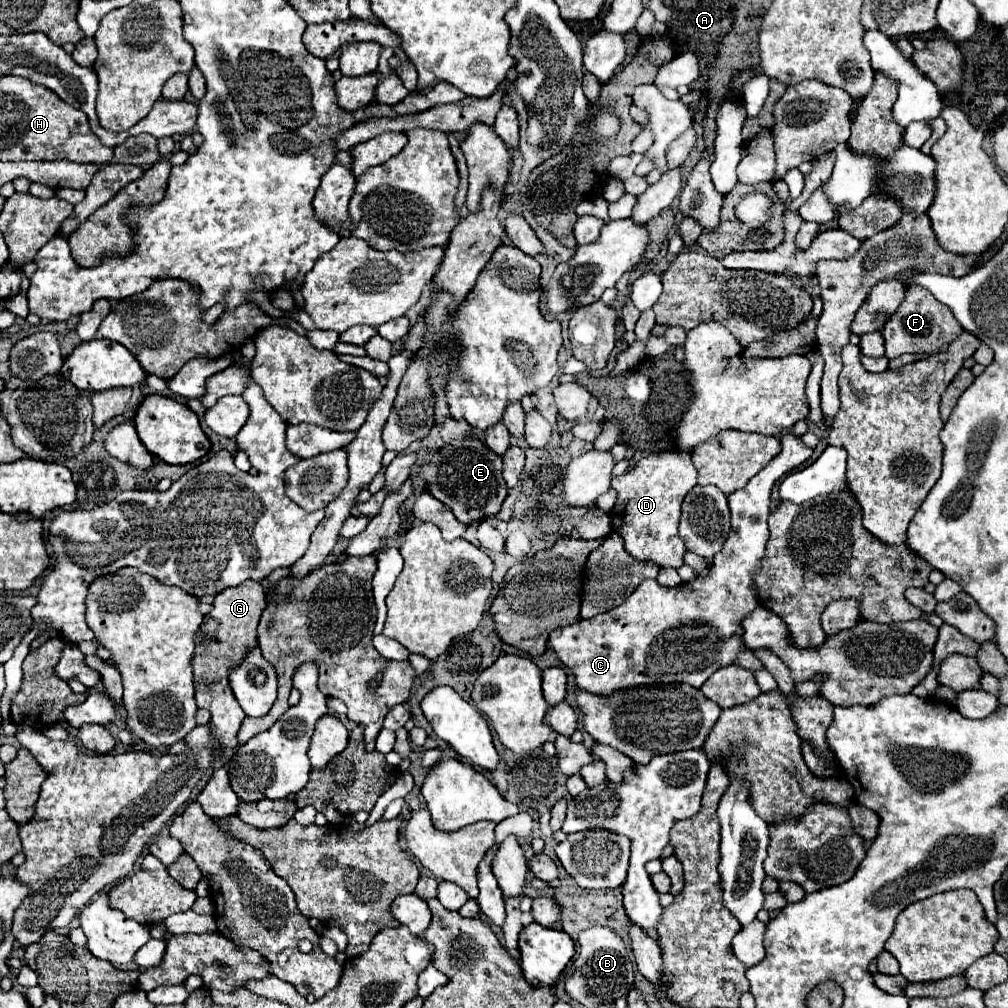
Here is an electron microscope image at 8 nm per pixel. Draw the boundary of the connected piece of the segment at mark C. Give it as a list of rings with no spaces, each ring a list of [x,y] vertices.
[[[784,434],[780,442],[780,454],[774,456],[748,486],[728,496],[732,530],[722,552],[714,556],[708,576],[698,576],[696,582],[674,588],[646,580],[622,606],[550,632],[550,648],[554,648],[562,664],[574,672],[580,690],[610,696],[616,690],[646,684],[686,682],[700,688],[718,668],[734,662],[734,654],[744,648],[740,622],[758,606],[752,572],[758,570],[768,542],[770,490],[780,476],[812,456],[812,448],[808,448],[800,436]]]

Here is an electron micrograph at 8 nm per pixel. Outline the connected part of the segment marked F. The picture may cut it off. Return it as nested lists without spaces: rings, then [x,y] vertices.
[[[912,284],[908,286],[902,306],[882,328],[882,336],[886,342],[886,358],[892,360],[902,354],[936,354],[942,346],[948,346],[962,332],[962,326],[942,302],[938,302],[926,288]]]

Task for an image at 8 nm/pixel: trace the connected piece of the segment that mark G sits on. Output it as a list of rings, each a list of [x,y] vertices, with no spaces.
[[[250,580],[234,588],[226,588],[220,594],[216,594],[212,602],[212,610],[206,614],[218,622],[218,630],[214,634],[204,634],[198,628],[194,636],[196,652],[192,658],[192,670],[194,670],[194,684],[196,684],[196,704],[200,708],[206,708],[212,714],[210,724],[214,730],[214,738],[218,738],[226,760],[230,760],[230,756],[238,746],[236,734],[244,720],[244,712],[240,710],[240,704],[234,698],[228,676],[232,668],[238,666],[242,658],[246,658],[246,654],[258,646],[256,628],[264,608],[266,608],[266,594],[260,582]]]

